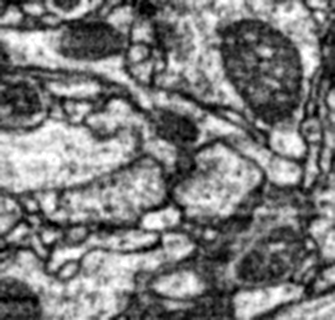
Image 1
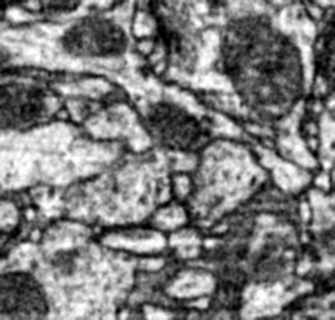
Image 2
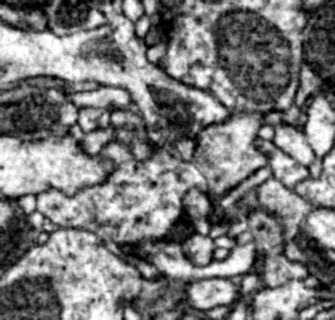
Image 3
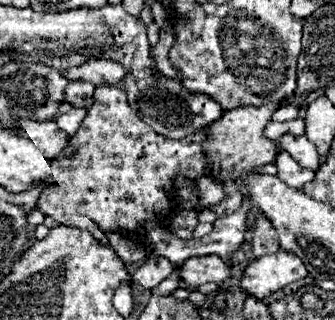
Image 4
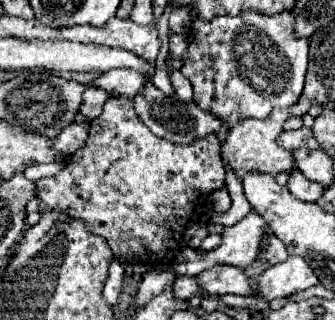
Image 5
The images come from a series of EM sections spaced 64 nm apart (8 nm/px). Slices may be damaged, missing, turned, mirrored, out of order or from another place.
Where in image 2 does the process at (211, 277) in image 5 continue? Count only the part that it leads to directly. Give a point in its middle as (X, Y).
(188, 284)

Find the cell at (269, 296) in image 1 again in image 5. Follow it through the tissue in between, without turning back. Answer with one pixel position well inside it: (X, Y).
(278, 281)

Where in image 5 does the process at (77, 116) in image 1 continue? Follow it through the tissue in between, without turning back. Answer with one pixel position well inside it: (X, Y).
(95, 98)

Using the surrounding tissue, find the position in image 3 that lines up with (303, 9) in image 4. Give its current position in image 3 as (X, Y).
(302, 10)

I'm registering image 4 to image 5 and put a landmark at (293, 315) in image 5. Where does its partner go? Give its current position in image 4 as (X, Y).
(285, 303)

